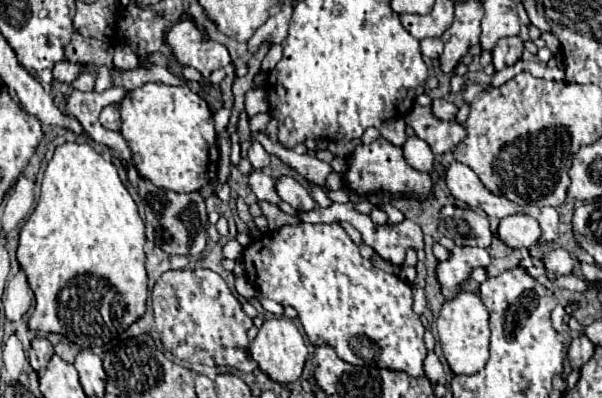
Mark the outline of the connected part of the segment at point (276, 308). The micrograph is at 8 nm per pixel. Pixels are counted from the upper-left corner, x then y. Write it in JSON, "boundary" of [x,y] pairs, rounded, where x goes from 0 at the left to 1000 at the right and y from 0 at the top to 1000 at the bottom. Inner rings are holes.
{"boundary":[[[427,729],[427,739],[422,739],[422,746],[429,751],[440,779],[455,789],[455,794],[470,794],[472,771],[467,764],[445,751],[432,729]]]}

